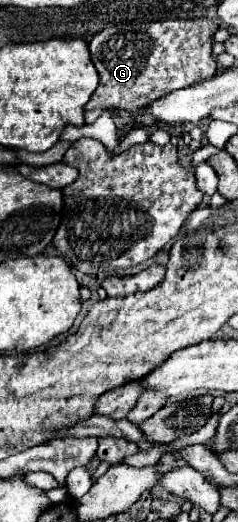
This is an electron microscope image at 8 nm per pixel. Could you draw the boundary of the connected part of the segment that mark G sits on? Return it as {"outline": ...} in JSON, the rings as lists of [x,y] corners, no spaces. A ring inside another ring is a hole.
{"outline":[[[196,18],[120,24],[98,32],[90,42],[90,54],[100,74],[100,86],[86,104],[86,122],[92,124],[106,108],[124,108],[134,112],[172,90],[188,88],[212,78],[218,64],[212,56],[210,36],[216,30],[216,22]]]}

